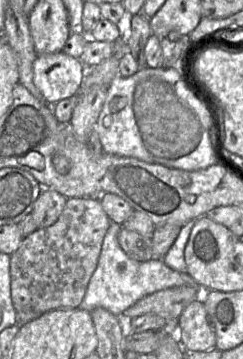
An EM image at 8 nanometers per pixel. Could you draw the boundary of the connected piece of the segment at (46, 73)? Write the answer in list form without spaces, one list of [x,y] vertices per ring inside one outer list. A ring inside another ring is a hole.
[[[63,51],[37,54],[33,62],[34,84],[40,91],[43,100],[49,105],[65,98],[75,98],[85,72],[86,66],[79,58],[65,54]]]

